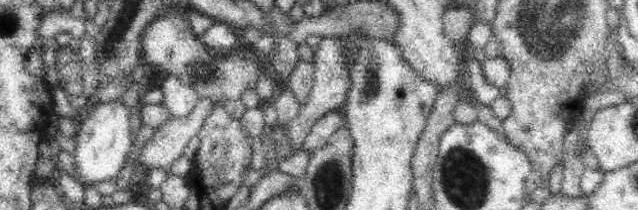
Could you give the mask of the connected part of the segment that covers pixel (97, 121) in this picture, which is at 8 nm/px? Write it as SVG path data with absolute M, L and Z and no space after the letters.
M120 101L98 104L96 109L90 113L86 120L80 121L78 132L75 135L75 172L77 177L74 180L82 186L81 194L88 187L93 187L103 181L114 181L118 173L122 171L128 159L131 147L130 119L128 107Z

